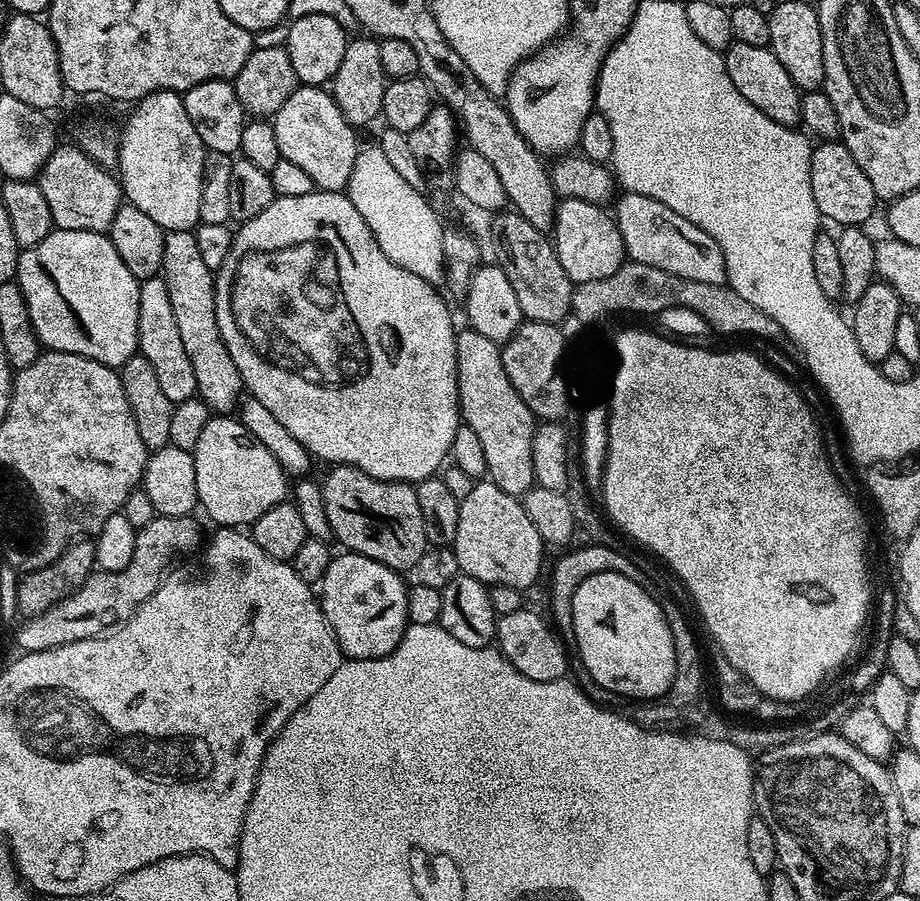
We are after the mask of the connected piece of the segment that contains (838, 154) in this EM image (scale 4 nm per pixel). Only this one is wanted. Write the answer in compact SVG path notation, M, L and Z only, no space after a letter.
M820 142L813 147L812 161L810 162L810 186L814 190L814 202L818 206L821 217L825 221L833 220L839 226L864 226L871 218L872 211L878 207L878 201L874 194L874 186L870 186L870 178L862 174L862 166L854 162L854 154L846 150L842 142Z

